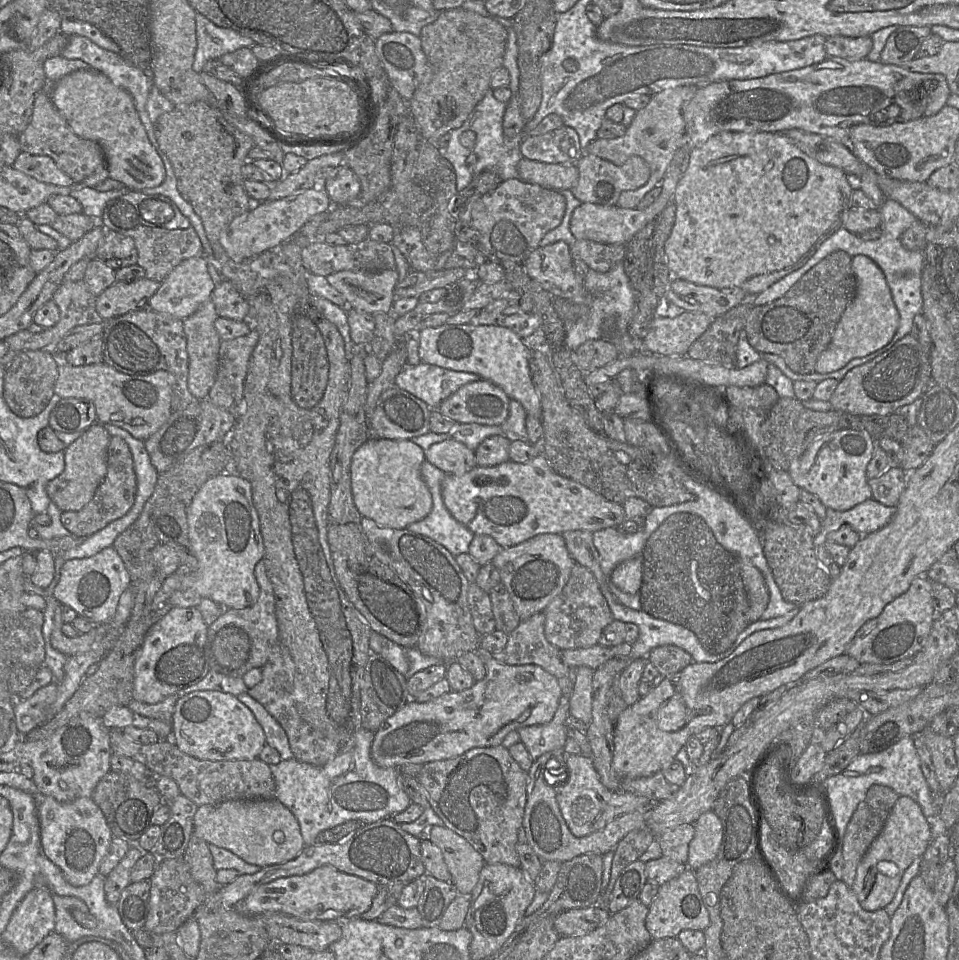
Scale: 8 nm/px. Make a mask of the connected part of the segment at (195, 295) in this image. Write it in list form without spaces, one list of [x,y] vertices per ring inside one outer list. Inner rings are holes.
[[[205,255],[182,261],[160,282],[159,289],[148,301],[148,307],[181,320],[192,315],[204,302],[211,299],[217,284],[208,272],[208,263],[209,259]]]

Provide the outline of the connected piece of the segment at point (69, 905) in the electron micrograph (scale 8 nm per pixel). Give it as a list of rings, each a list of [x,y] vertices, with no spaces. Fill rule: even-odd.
[[[47,888],[55,905],[55,932],[63,936],[68,943],[93,933],[93,929],[81,926],[72,916],[72,911],[81,906],[80,899],[70,896],[59,896]]]

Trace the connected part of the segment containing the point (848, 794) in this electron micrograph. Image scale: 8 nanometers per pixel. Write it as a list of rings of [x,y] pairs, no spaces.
[[[913,736],[903,737],[895,744],[880,752],[870,754],[860,753],[841,773],[829,777],[825,780],[824,784],[833,817],[839,831],[837,852],[831,862],[831,871],[837,880],[842,880],[842,843],[847,824],[857,805],[864,800],[868,789],[872,785],[879,784],[888,786],[900,796],[910,797],[919,804],[923,814],[928,820],[935,815],[934,794],[931,792],[922,772]]]

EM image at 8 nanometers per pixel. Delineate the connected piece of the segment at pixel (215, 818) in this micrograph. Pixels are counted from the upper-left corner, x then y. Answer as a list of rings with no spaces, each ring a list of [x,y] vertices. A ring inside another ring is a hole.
[[[276,798],[199,806],[194,816],[193,834],[261,868],[293,860],[305,847],[296,817]]]

